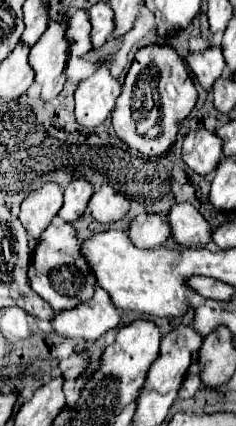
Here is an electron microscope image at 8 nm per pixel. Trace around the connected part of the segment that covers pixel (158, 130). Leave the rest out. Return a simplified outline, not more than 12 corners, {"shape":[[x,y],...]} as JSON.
{"shape":[[172,47],[136,53],[112,111],[116,135],[166,155],[198,101]]}

